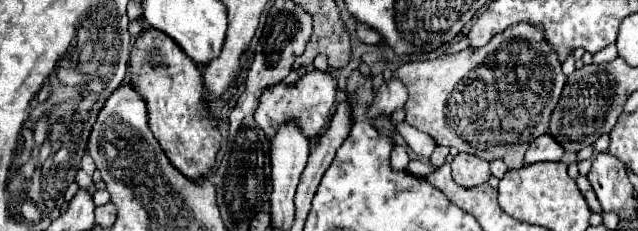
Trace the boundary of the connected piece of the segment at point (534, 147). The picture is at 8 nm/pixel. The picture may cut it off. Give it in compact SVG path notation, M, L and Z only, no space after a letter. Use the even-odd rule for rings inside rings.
M544 134L544 136L538 136L538 138L530 144L530 148L526 150L526 156L524 156L524 164L546 162L546 160L556 162L556 160L562 158L562 154L564 154L564 150L558 148L556 140L554 140L552 136Z

